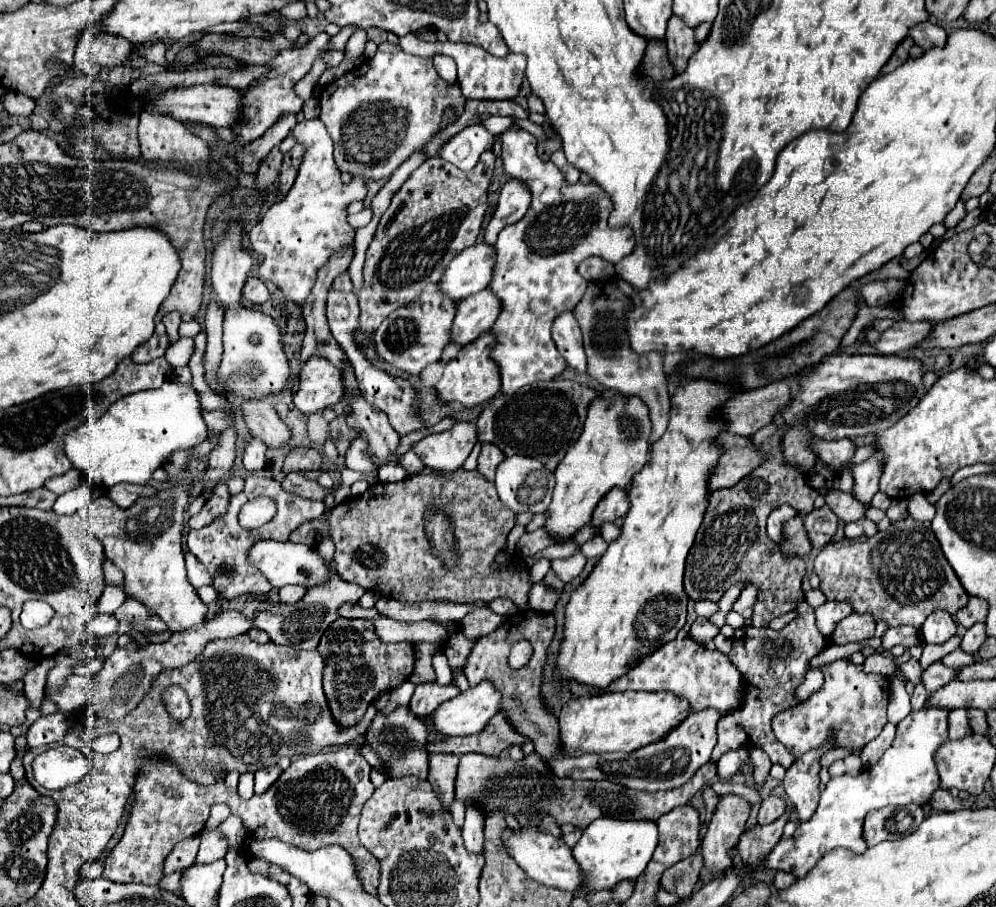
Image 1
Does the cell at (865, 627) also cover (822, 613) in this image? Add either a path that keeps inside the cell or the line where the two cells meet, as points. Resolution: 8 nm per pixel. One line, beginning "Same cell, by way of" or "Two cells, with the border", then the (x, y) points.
Two cells, with the border (829, 640), (837, 625), (854, 612)

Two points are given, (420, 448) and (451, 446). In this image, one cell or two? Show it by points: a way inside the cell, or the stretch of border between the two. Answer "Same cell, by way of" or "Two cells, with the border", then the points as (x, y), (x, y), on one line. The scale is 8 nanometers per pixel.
Same cell, by way of (442, 457)

